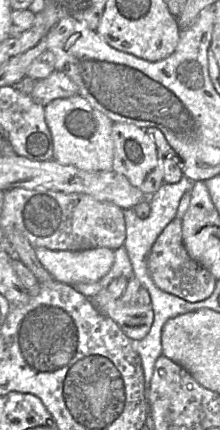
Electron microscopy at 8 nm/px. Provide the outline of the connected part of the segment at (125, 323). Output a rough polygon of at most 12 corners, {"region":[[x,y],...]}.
{"region":[[107,289],[94,299],[131,340],[142,340],[154,320],[151,304],[126,305]]}

